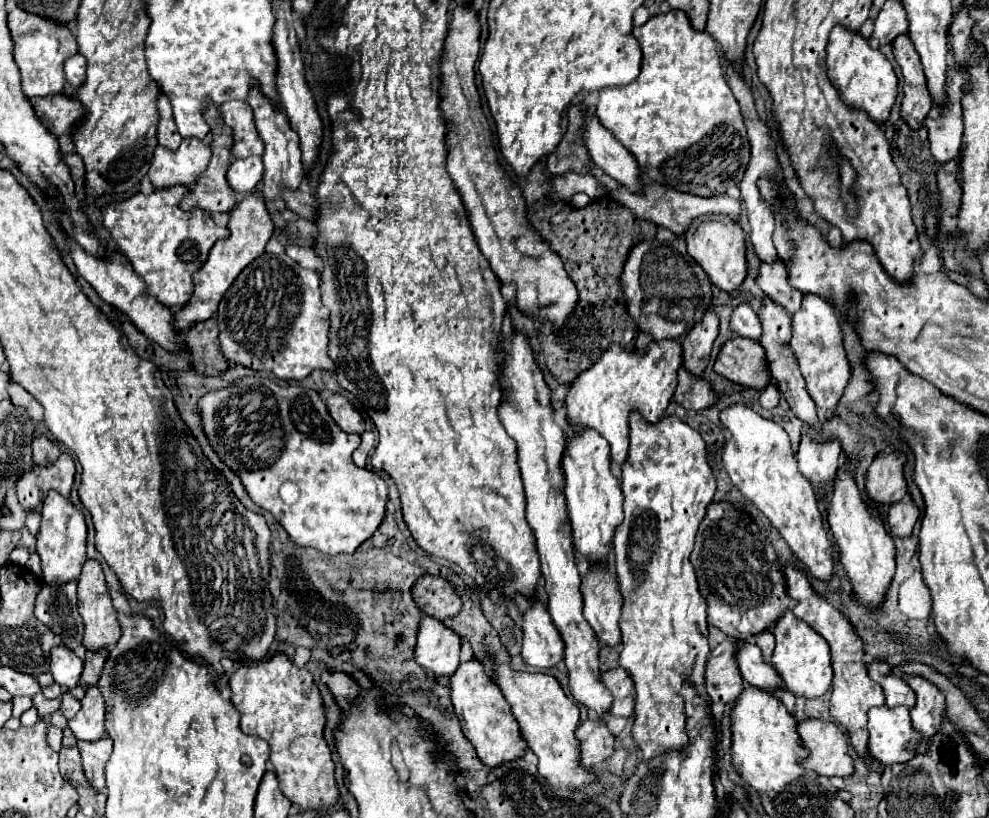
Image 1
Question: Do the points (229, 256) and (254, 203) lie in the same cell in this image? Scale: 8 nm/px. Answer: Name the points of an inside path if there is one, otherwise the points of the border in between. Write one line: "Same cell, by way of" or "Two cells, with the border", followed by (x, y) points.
Same cell, by way of (239, 247), (243, 216)

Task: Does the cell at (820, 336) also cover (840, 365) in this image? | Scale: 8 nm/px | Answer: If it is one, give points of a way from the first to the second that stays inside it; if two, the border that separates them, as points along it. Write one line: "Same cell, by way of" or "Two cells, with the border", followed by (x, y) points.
Same cell, by way of (833, 348)

